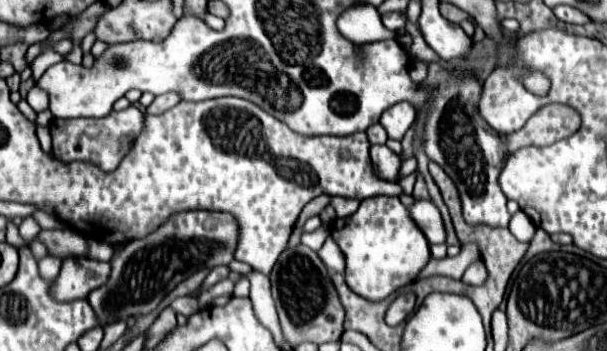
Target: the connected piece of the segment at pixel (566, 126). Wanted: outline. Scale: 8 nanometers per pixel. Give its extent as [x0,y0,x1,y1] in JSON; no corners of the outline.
[518,105,580,145]

